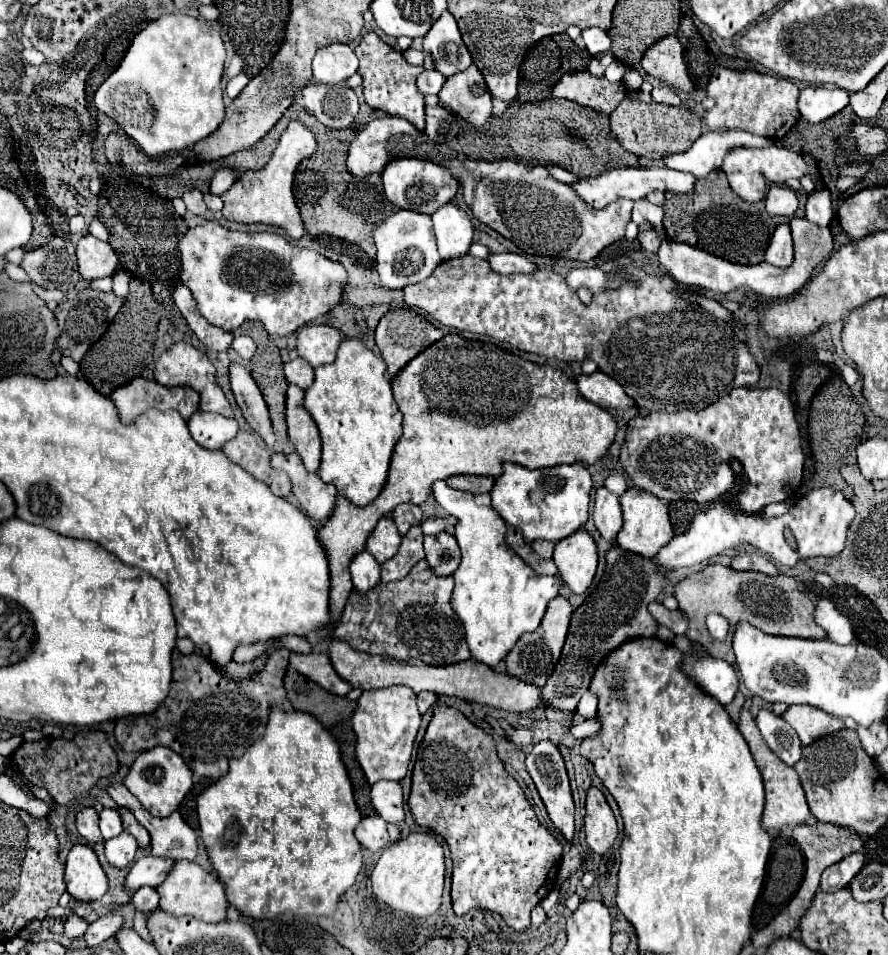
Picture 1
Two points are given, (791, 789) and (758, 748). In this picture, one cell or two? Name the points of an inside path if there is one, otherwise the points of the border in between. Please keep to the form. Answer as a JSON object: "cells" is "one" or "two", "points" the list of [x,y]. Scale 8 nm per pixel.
{"cells":"one","points":[[790,777]]}

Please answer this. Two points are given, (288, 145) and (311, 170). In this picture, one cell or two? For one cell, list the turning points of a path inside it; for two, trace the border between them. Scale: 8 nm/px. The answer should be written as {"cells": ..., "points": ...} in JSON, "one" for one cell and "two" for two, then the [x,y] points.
{"cells":"two","points":[[306,231],[300,210],[296,205],[293,182],[298,165],[316,152],[316,139]]}

